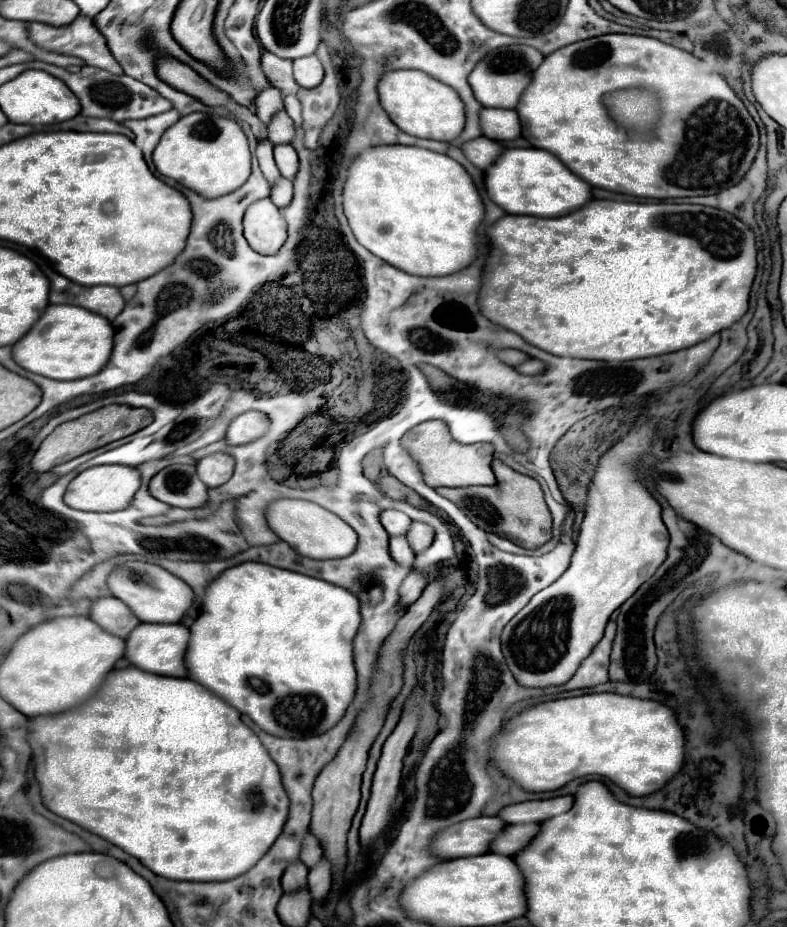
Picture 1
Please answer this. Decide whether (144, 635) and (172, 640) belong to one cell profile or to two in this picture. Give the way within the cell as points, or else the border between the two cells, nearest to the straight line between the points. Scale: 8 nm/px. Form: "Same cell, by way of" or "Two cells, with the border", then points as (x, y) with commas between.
Same cell, by way of (176, 634)

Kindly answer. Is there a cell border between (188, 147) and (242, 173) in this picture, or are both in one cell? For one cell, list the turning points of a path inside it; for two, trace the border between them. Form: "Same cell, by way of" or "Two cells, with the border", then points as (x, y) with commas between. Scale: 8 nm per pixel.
Same cell, by way of (209, 149)

